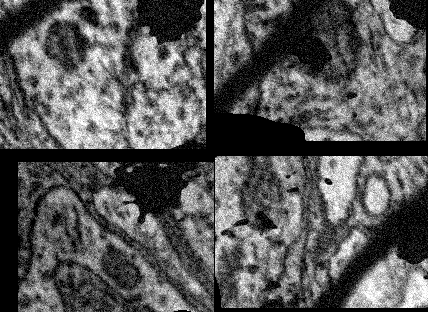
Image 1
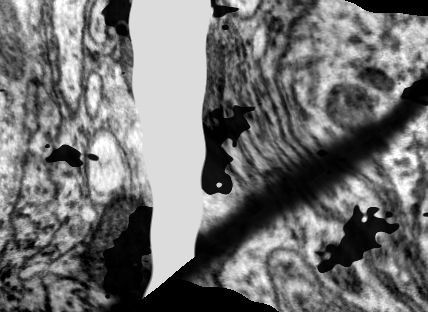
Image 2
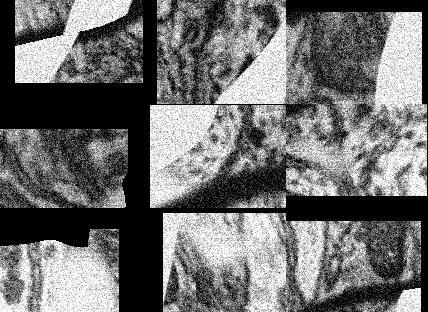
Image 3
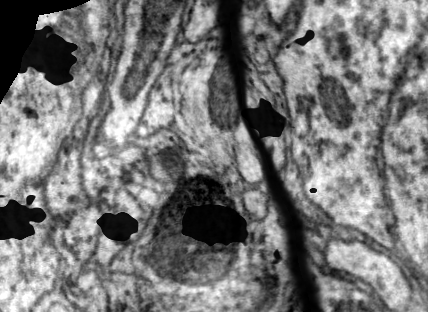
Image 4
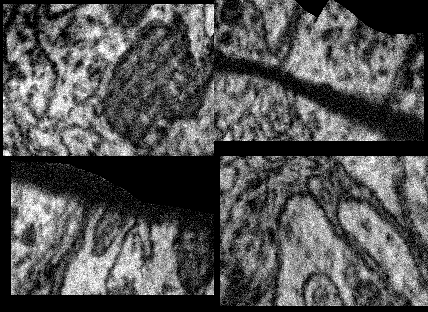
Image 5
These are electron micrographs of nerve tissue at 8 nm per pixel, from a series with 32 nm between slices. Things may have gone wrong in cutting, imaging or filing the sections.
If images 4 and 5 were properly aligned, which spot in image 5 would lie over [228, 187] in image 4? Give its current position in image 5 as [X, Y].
[188, 40]

